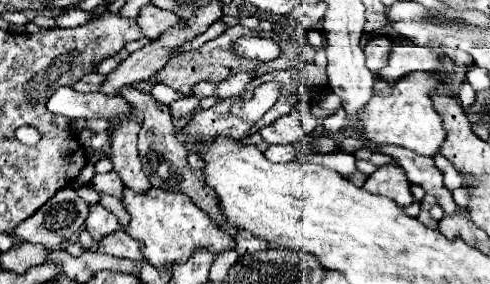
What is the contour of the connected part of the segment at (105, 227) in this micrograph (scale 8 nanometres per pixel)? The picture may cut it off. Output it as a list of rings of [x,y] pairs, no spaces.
[[[93,204],[89,206],[89,216],[85,220],[85,230],[95,238],[103,238],[111,232],[115,232],[119,228],[119,220],[115,214],[111,214],[107,208],[103,208],[101,204]]]

